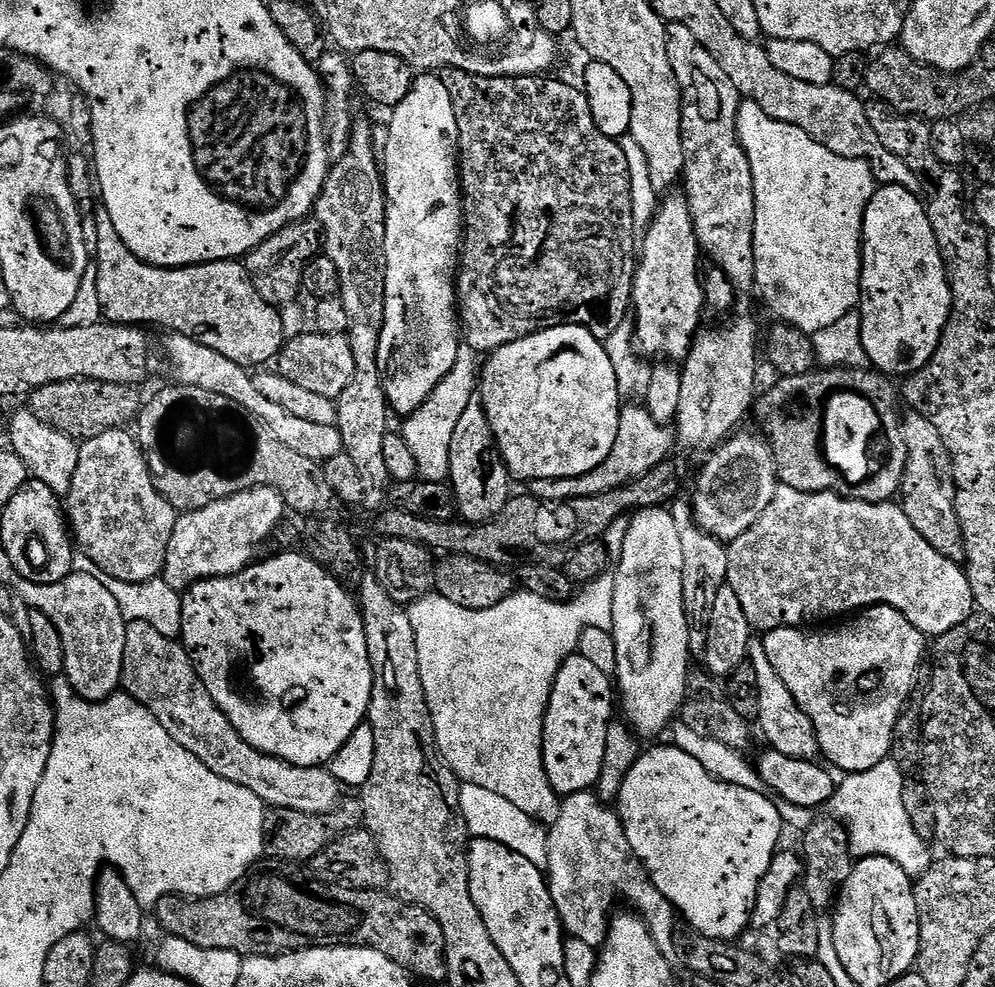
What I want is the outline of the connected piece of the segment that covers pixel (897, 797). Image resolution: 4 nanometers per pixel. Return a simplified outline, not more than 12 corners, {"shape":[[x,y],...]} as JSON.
{"shape":[[890,758],[839,781],[831,815],[856,858],[913,878],[934,863]]}

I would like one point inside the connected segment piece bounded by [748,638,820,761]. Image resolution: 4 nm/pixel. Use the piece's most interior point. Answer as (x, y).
(788, 729)

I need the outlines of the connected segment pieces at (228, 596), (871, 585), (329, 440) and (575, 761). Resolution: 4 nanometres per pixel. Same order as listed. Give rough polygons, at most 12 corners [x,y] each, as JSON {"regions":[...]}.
{"regions":[[[284,552],[183,593],[246,743],[327,765],[365,723],[364,619]],[[780,484],[850,572],[842,618],[875,604],[925,637],[974,615],[963,567],[896,502]],[[185,336],[167,338],[179,383],[222,394],[278,442],[323,462],[343,453],[335,424],[294,418],[253,373]],[[582,655],[558,670],[542,758],[563,798],[595,789],[614,684]]]}

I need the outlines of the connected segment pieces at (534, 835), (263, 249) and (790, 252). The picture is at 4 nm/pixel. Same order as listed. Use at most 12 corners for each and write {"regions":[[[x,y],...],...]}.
{"regions":[[[461,783],[469,837],[547,869],[548,828],[482,786]],[[296,220],[243,257],[267,304],[293,303],[322,248],[320,221]],[[741,99],[755,287],[826,330],[860,302],[865,160]]]}

